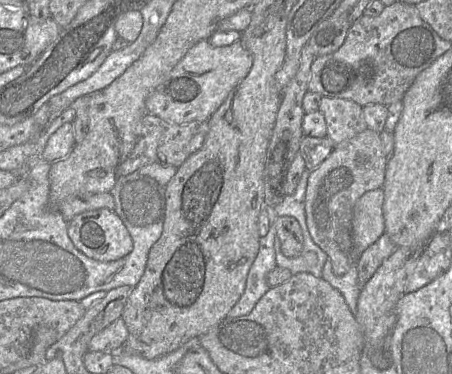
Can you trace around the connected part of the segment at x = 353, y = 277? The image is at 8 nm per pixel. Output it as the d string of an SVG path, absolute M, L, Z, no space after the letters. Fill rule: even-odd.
M327 260L323 266L322 277L340 291L350 310L355 314L361 293L358 286L357 264L352 264L344 274L338 274L335 263Z

